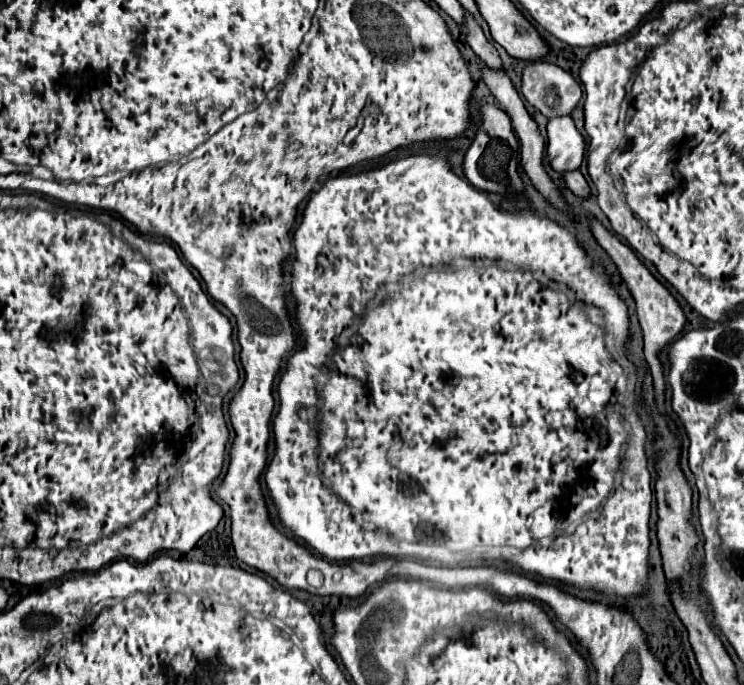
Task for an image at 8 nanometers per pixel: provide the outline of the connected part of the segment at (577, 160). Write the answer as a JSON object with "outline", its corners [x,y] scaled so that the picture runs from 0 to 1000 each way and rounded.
{"outline":[[[761,168],[737,174],[734,194],[737,194],[734,223],[742,247],[747,247],[750,253],[777,247],[785,232],[788,209],[785,200],[777,194],[769,171]]]}

